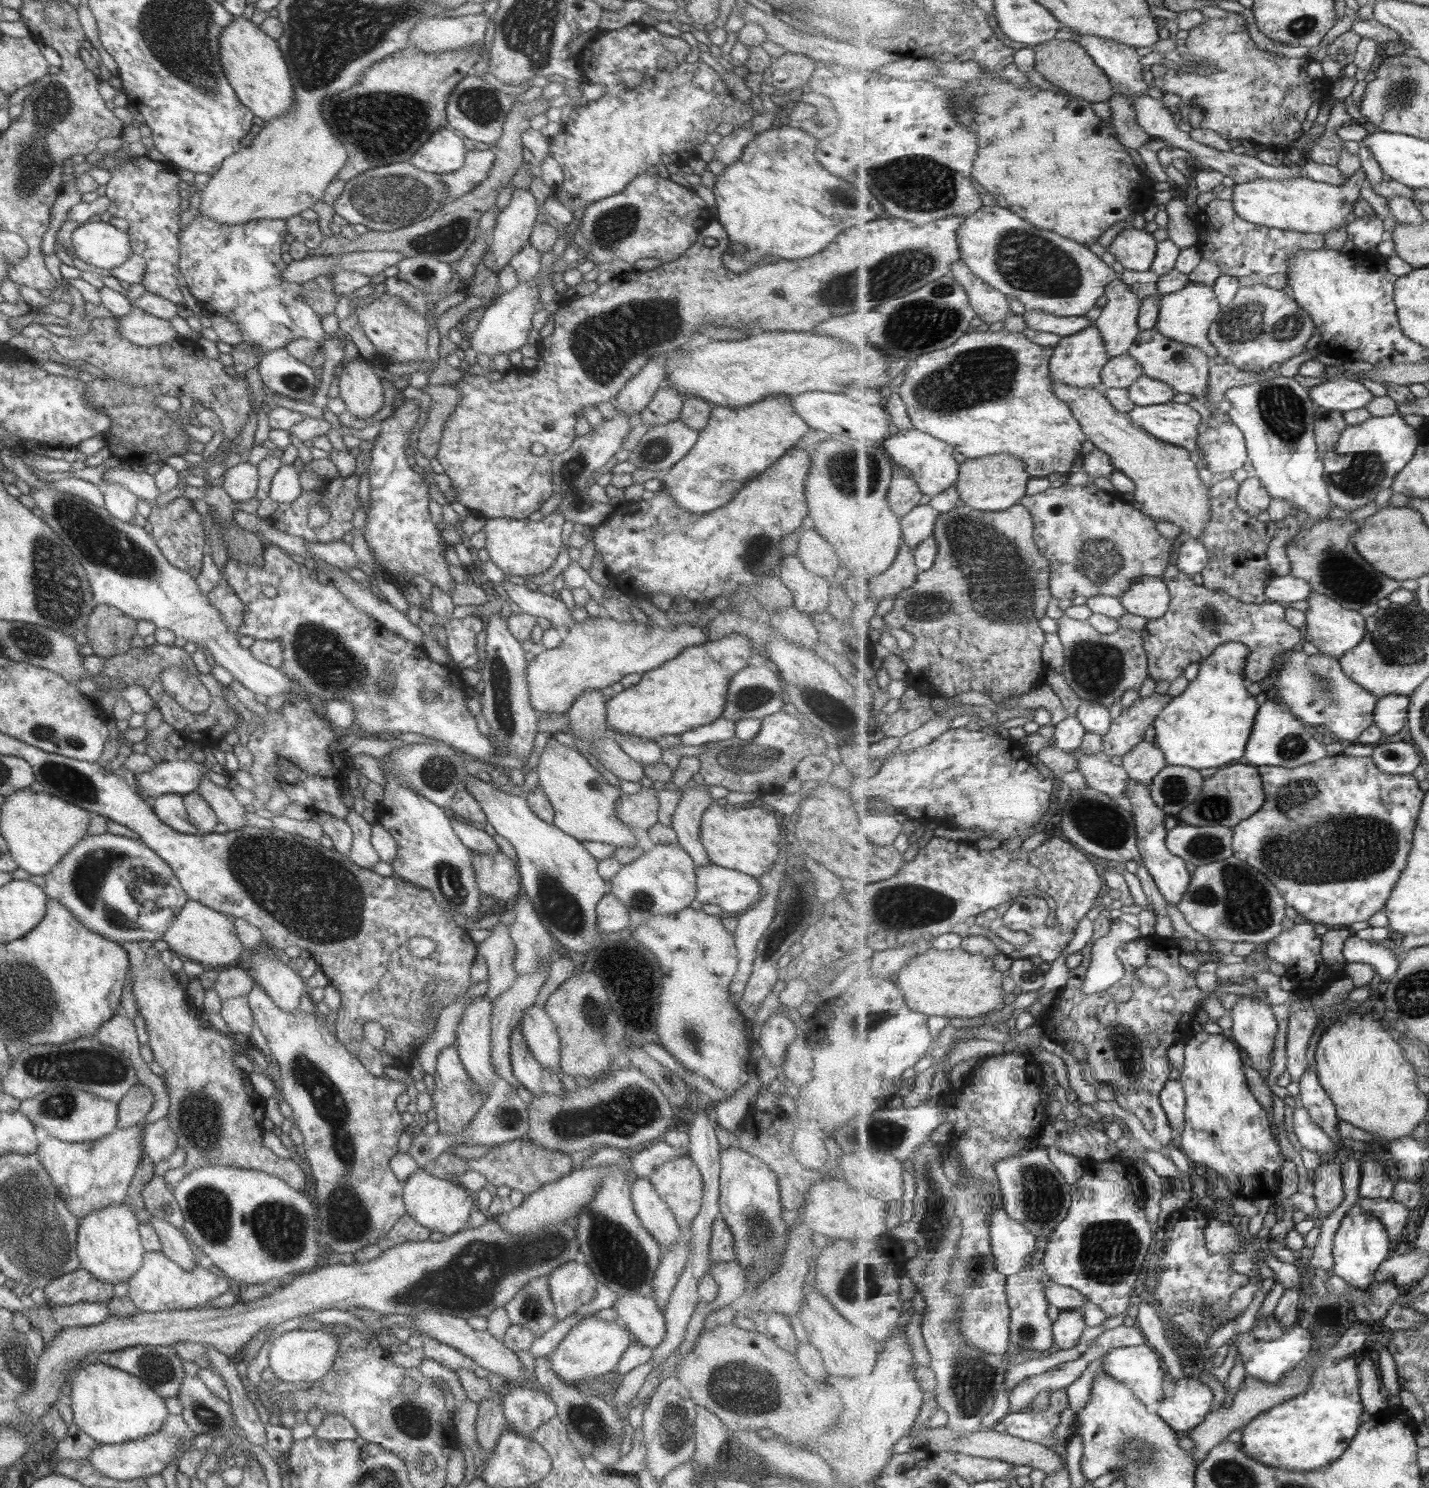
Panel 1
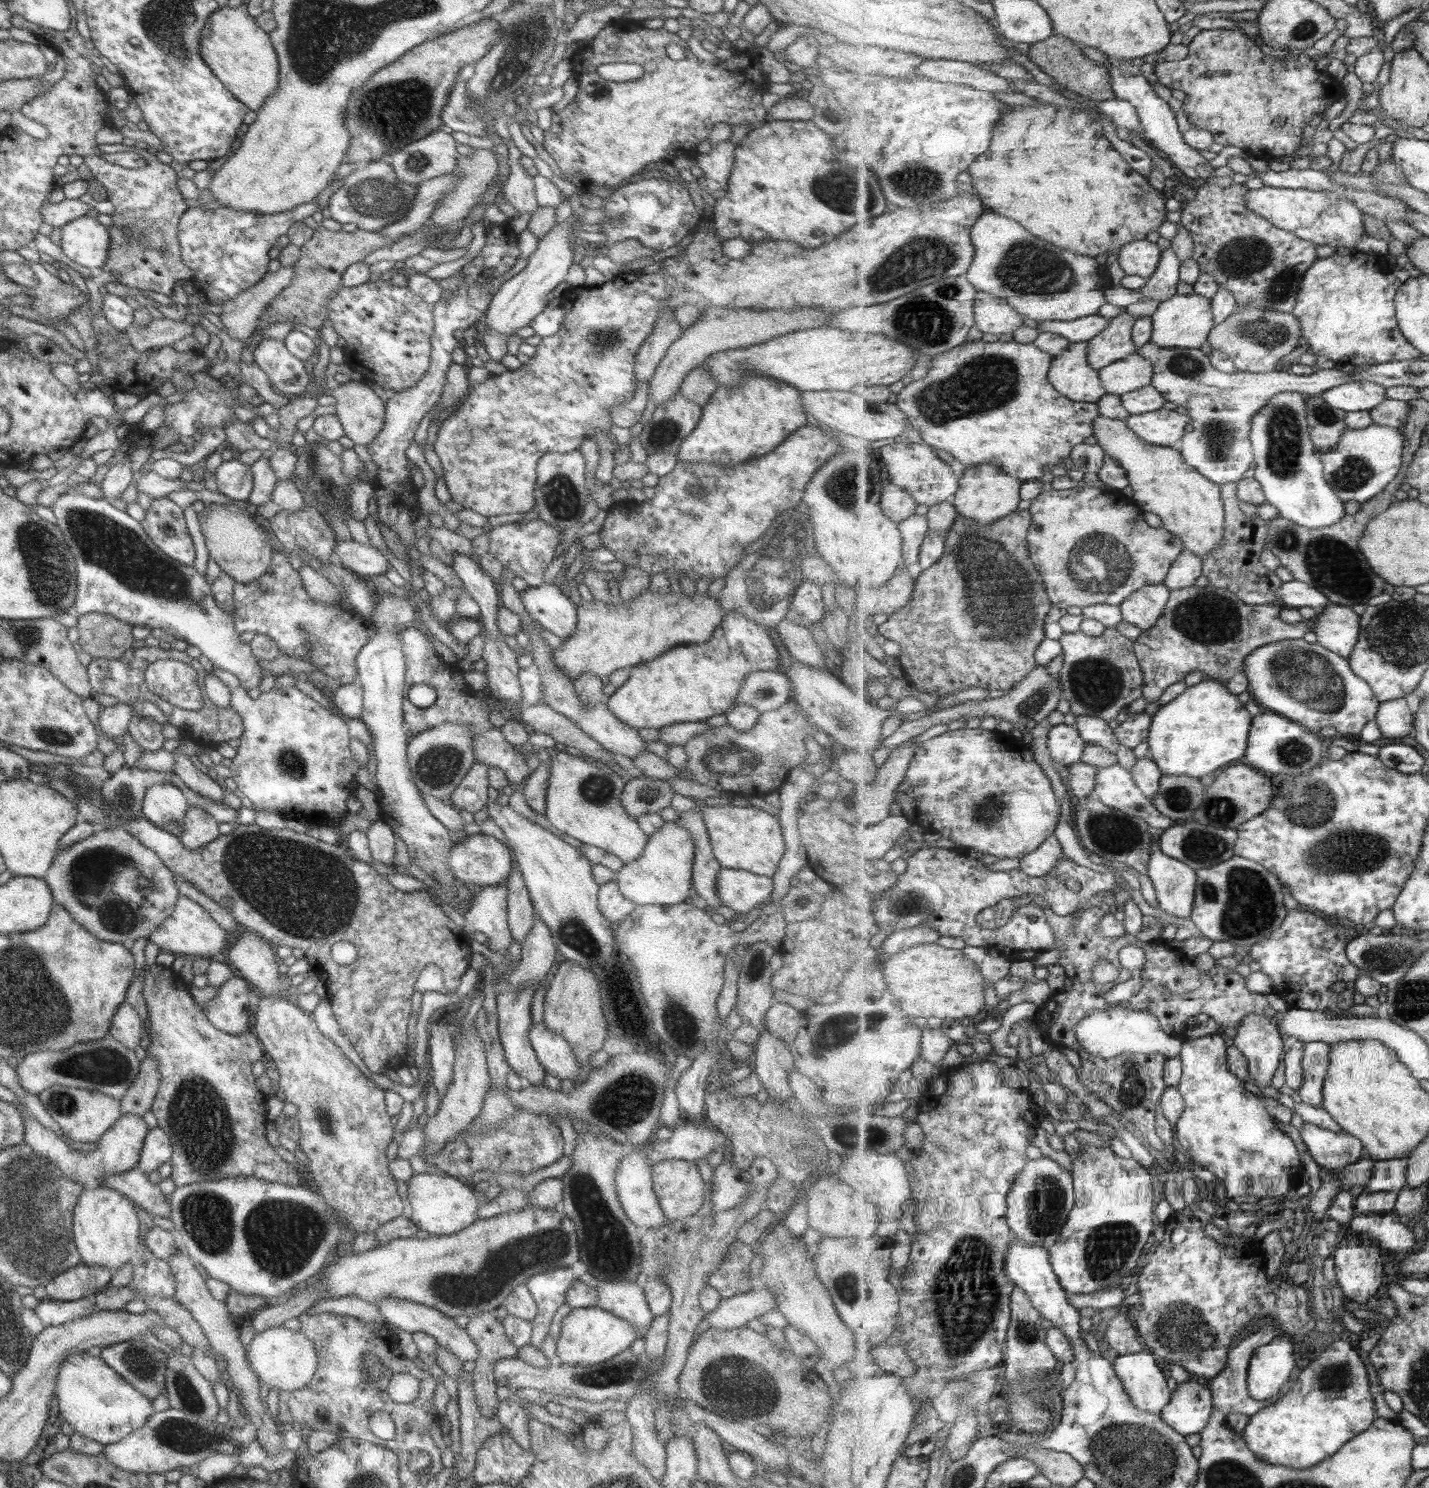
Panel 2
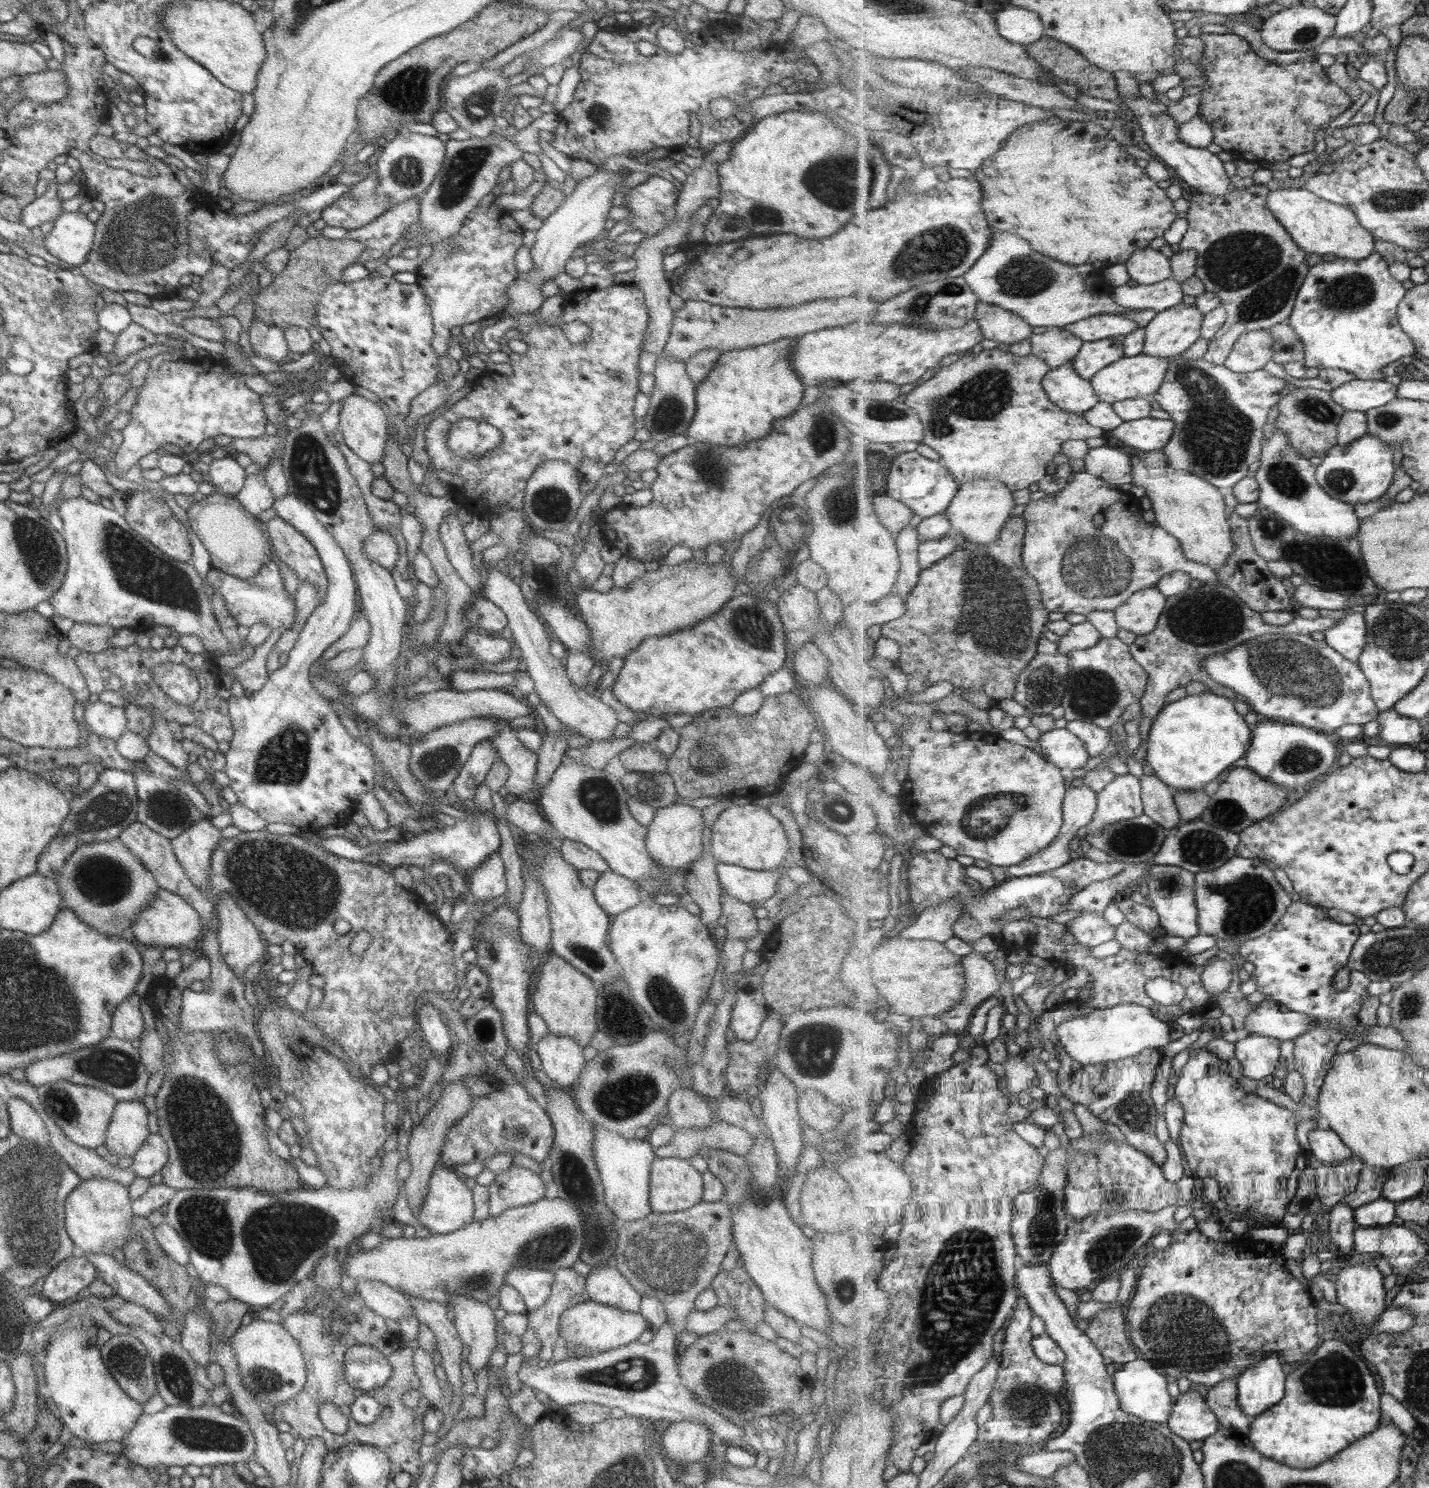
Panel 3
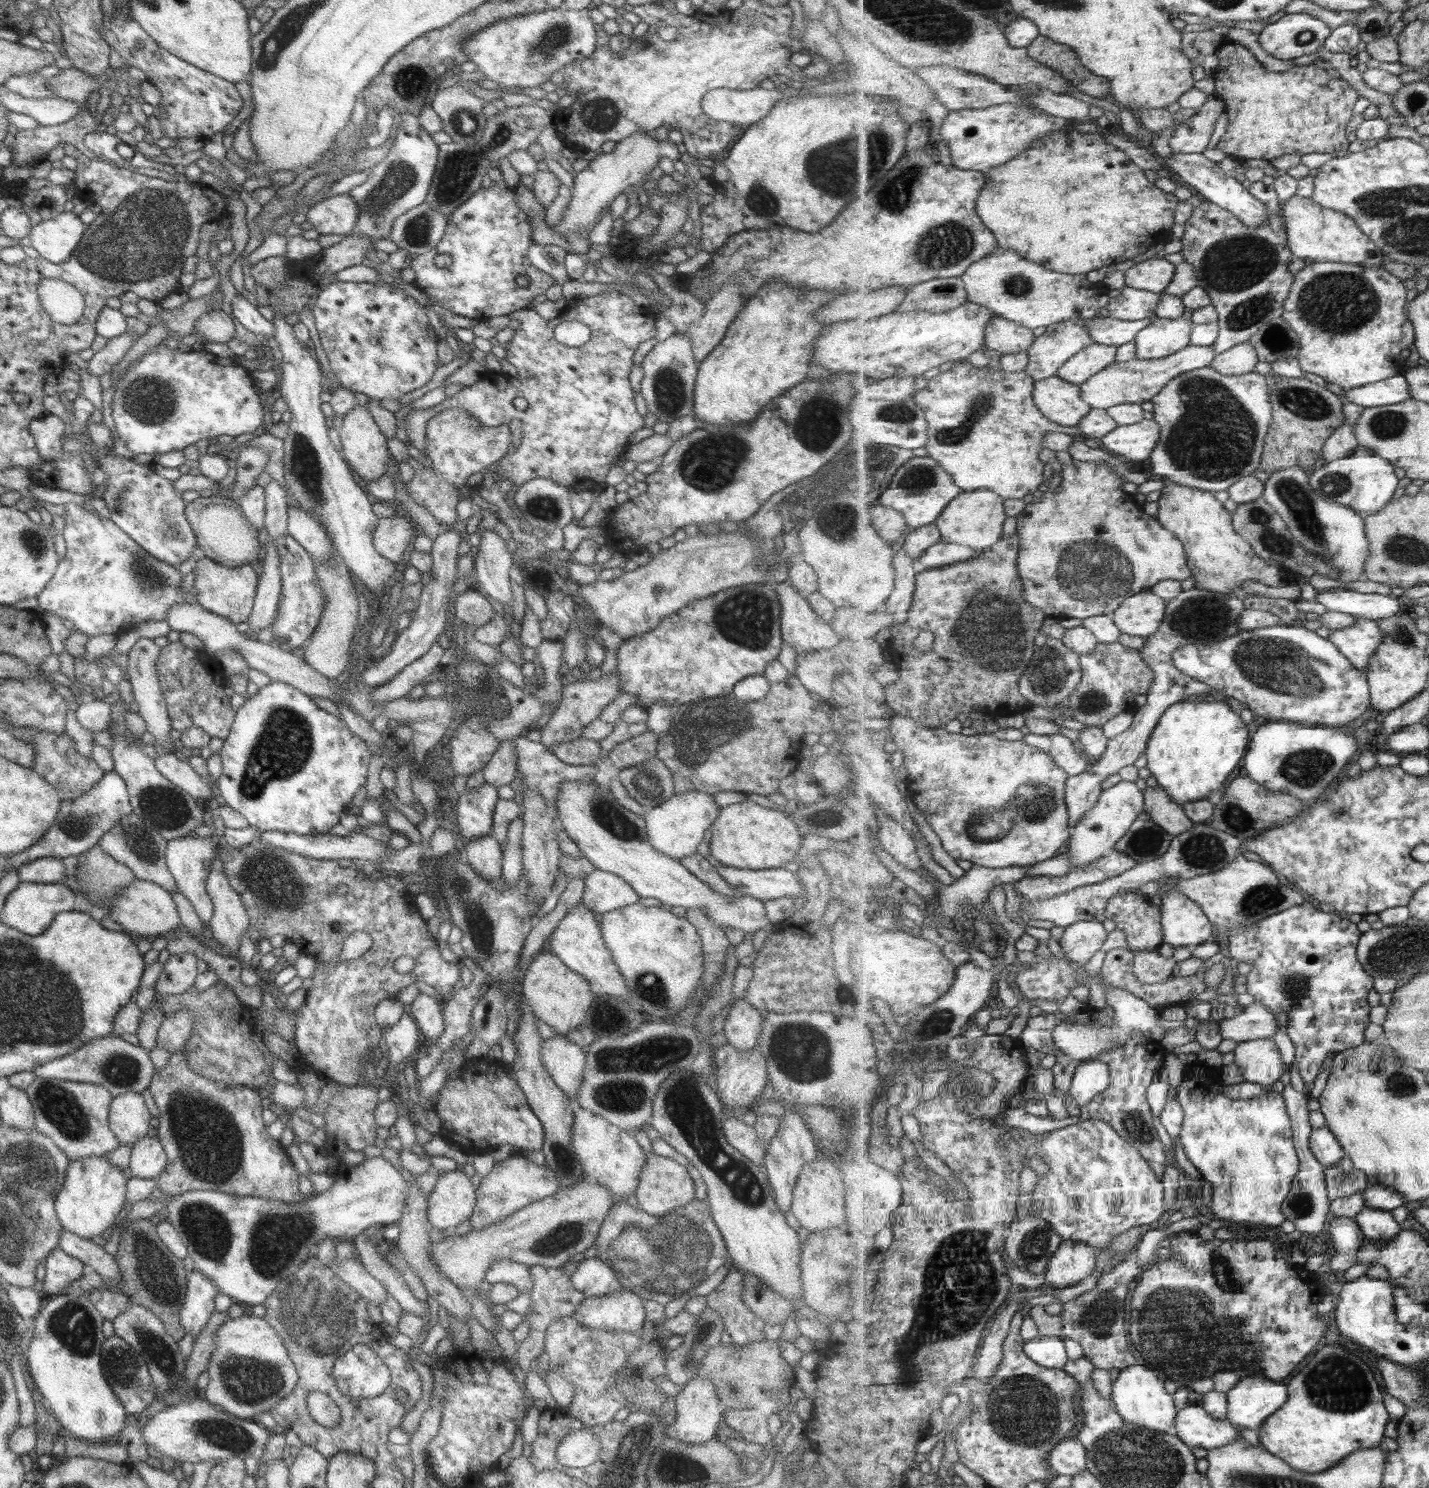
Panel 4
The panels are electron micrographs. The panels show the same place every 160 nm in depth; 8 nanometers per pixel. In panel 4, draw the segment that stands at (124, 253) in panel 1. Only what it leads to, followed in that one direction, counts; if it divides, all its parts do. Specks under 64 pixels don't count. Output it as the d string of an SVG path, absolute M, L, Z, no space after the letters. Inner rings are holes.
M61 212L53 219L41 220L27 233L29 246L52 264L65 262L77 246L85 225L72 212Z

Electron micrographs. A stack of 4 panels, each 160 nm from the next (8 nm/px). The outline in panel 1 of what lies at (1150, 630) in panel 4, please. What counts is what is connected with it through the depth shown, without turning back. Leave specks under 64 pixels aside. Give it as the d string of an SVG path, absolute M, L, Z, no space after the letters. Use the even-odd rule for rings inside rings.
M1139 577L1120 598L1127 612L1143 618L1162 618L1170 610L1171 593L1163 577Z

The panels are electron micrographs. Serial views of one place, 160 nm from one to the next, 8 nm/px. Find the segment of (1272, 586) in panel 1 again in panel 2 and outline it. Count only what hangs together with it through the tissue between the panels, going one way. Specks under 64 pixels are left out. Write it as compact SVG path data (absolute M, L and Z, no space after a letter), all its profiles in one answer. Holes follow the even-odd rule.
M1300 580L1284 581L1284 585L1277 592L1281 605L1285 607L1299 609L1301 607L1311 607L1317 612L1324 609L1330 599L1322 590L1301 582Z

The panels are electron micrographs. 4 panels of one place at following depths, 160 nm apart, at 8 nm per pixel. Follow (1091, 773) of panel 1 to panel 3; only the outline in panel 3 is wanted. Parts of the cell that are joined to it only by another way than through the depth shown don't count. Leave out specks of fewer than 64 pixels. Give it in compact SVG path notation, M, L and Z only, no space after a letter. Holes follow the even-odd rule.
M1134 774L1116 775L1109 786L1098 793L1098 809L1083 835L1104 831L1109 825L1144 813L1142 782Z

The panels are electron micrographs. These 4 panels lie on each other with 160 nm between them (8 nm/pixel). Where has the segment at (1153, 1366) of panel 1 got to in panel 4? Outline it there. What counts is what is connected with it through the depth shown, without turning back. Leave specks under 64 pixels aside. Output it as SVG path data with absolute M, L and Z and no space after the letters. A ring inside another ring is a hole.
M1137 1363L1119 1374L1116 1381L1111 1384L1110 1396L1115 1401L1119 1414L1122 1414L1127 1422L1164 1433L1174 1432L1178 1410L1173 1395L1165 1390L1164 1381L1165 1378L1157 1374L1155 1370L1151 1370L1146 1363Z

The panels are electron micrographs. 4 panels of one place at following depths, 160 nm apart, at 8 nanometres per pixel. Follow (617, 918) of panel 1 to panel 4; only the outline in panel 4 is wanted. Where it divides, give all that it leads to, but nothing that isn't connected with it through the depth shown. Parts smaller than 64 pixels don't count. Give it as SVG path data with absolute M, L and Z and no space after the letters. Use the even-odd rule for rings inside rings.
M593 868L589 874L584 876L583 892L579 906L585 906L587 910L596 916L601 916L611 910L618 910L623 906L637 903L637 893L622 878Z

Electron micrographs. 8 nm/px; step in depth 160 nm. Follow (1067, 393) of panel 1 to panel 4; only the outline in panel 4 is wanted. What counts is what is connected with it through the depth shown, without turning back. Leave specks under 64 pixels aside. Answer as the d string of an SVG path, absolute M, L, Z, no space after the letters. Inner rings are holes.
M1169 479L1163 481L1156 517L1167 530L1182 539L1194 572L1195 586L1216 593L1230 593L1247 580L1275 587L1297 581L1297 574L1286 570L1279 561L1261 558L1254 551L1252 544L1235 530L1232 513L1225 510L1223 502L1215 498L1215 493L1180 485Z

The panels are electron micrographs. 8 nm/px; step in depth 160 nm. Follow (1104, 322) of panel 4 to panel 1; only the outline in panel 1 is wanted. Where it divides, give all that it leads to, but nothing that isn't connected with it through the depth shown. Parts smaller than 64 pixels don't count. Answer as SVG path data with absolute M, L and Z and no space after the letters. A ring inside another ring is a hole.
M1025 309L1023 315L1029 328L1041 332L1052 332L1062 337L1073 336L1094 324L1085 316L1062 317L1031 309Z

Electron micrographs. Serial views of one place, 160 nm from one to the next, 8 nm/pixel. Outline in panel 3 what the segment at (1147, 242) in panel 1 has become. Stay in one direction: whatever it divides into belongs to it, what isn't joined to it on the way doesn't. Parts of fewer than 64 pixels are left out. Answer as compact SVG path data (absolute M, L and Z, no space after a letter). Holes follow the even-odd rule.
M1150 247L1135 251L1126 266L1132 280L1139 285L1154 285L1173 278L1174 274L1168 256Z

